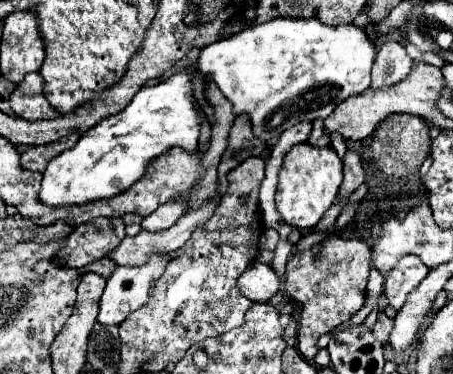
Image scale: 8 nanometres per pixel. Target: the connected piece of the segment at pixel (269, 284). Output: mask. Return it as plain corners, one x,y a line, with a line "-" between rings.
255,260
243,276
239,276
237,290
253,302
267,302
273,294
279,292
279,278
271,266

